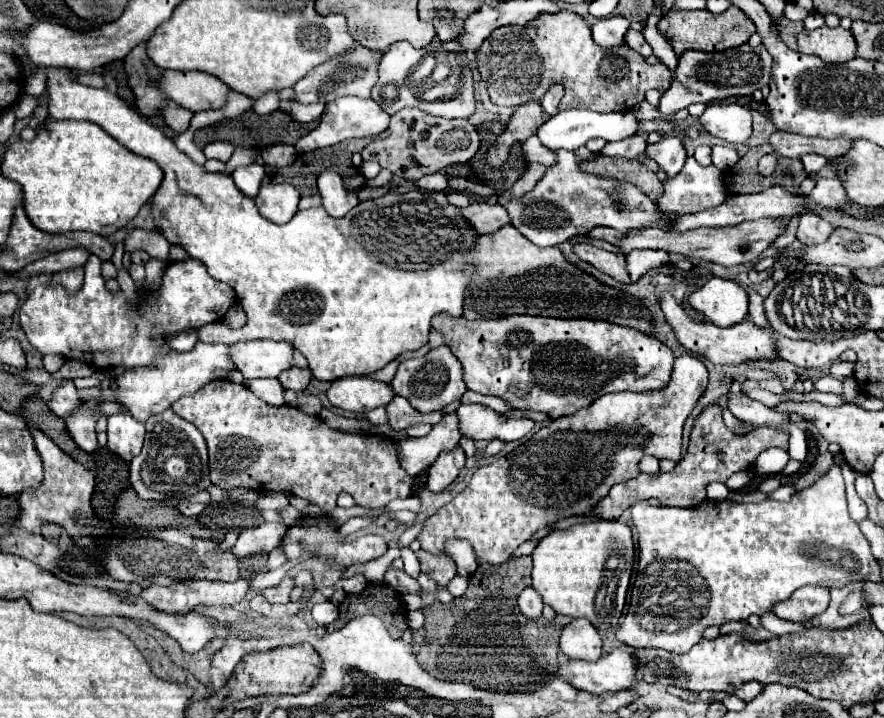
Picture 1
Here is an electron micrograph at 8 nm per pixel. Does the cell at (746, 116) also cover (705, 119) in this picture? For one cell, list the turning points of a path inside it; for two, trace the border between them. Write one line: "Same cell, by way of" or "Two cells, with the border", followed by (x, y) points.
Same cell, by way of (725, 117)

